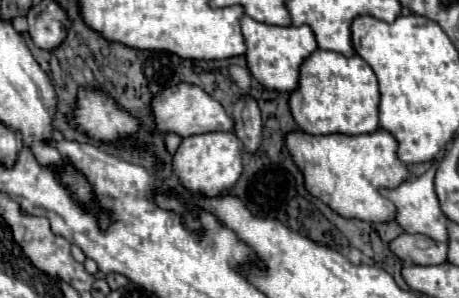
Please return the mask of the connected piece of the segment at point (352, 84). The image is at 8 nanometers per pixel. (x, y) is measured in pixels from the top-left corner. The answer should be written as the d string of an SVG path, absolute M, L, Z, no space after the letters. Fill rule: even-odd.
M315 51L303 65L301 65L301 79L299 87L289 97L289 107L297 125L309 135L361 135L373 133L379 129L379 83L373 69L359 57L345 57L335 51Z

